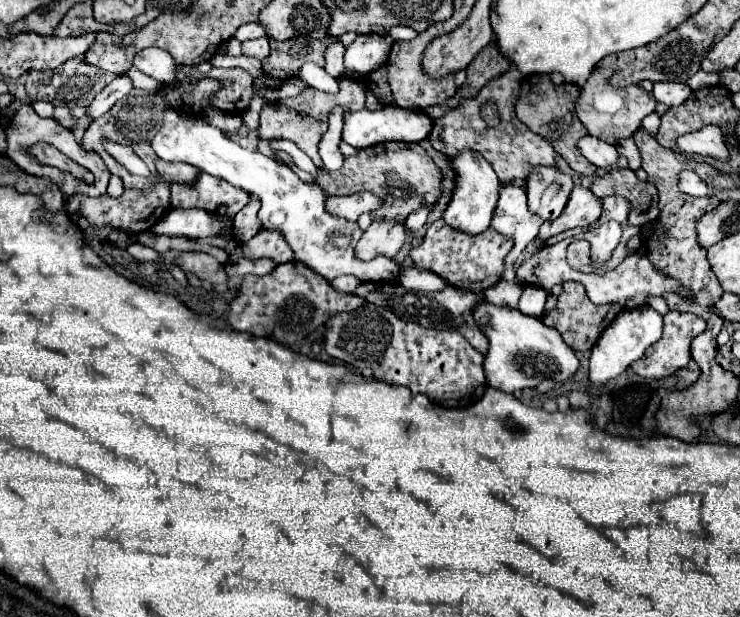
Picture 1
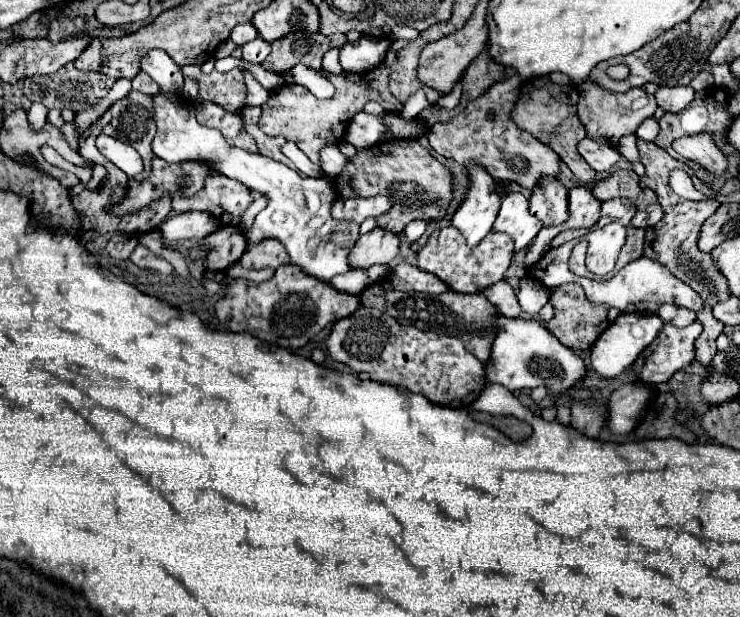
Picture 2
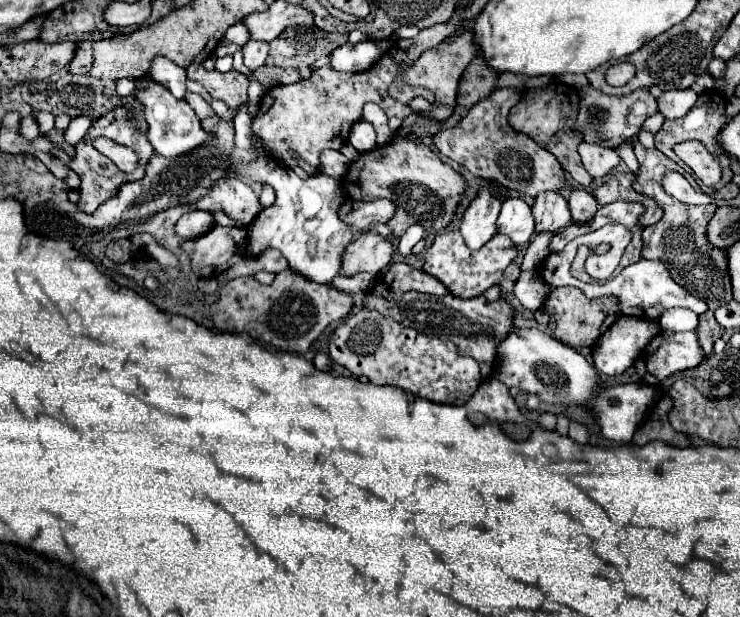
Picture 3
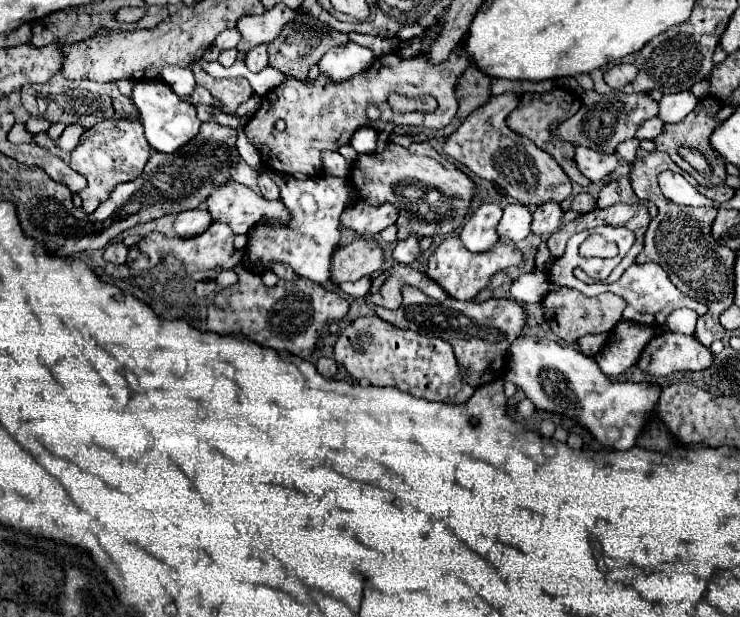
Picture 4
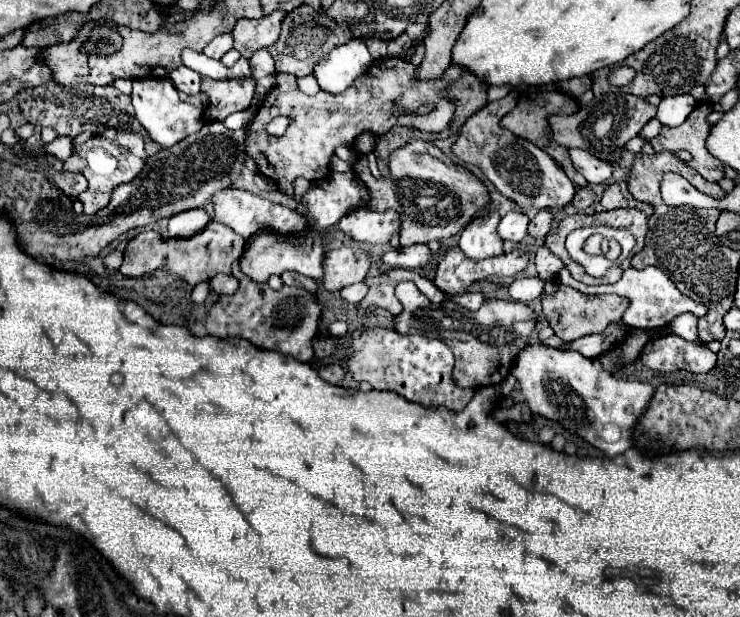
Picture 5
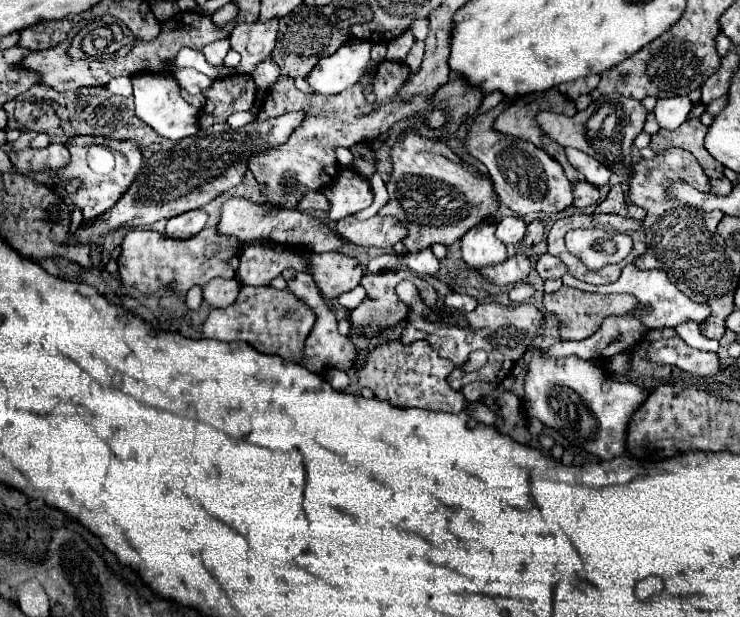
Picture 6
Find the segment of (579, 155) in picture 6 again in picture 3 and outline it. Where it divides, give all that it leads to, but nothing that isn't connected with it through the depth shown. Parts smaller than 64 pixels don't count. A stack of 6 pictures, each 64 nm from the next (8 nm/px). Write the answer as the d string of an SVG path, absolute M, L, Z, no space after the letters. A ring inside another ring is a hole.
M582 142L578 146L578 154L582 158L582 166L586 168L586 172L592 178L606 176L620 162L620 156L616 154L616 150L612 150L612 148L608 150L608 148L602 148L596 144L586 144L586 142Z

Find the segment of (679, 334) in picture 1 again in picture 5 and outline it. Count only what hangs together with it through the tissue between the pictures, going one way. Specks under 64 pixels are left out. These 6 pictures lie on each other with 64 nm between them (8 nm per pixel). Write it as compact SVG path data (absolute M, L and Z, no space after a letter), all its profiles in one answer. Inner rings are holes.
M668 334L656 340L648 340L640 354L642 362L660 372L688 370L694 374L706 374L716 366L716 354L700 344L686 342L676 334Z

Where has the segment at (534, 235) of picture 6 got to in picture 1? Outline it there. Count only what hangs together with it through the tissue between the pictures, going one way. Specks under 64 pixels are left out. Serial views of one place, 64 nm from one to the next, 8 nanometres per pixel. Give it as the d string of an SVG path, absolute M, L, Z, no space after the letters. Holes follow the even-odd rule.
M534 168L528 184L528 208L542 220L554 220L562 214L572 192L572 178L558 168Z

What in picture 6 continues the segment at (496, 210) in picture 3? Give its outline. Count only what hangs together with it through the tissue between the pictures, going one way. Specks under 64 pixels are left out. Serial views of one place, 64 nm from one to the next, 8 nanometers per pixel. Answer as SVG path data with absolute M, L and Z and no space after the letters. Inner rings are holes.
M482 222L480 226L472 228L460 240L462 258L472 270L480 270L486 266L496 265L508 258L504 242L494 236L496 226Z

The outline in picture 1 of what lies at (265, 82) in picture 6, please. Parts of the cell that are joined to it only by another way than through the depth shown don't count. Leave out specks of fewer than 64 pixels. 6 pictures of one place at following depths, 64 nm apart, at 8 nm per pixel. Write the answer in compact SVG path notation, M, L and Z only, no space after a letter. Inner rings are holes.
M256 38L256 40L248 40L242 44L242 52L244 56L254 56L258 60L264 60L270 54L270 44L268 38Z

